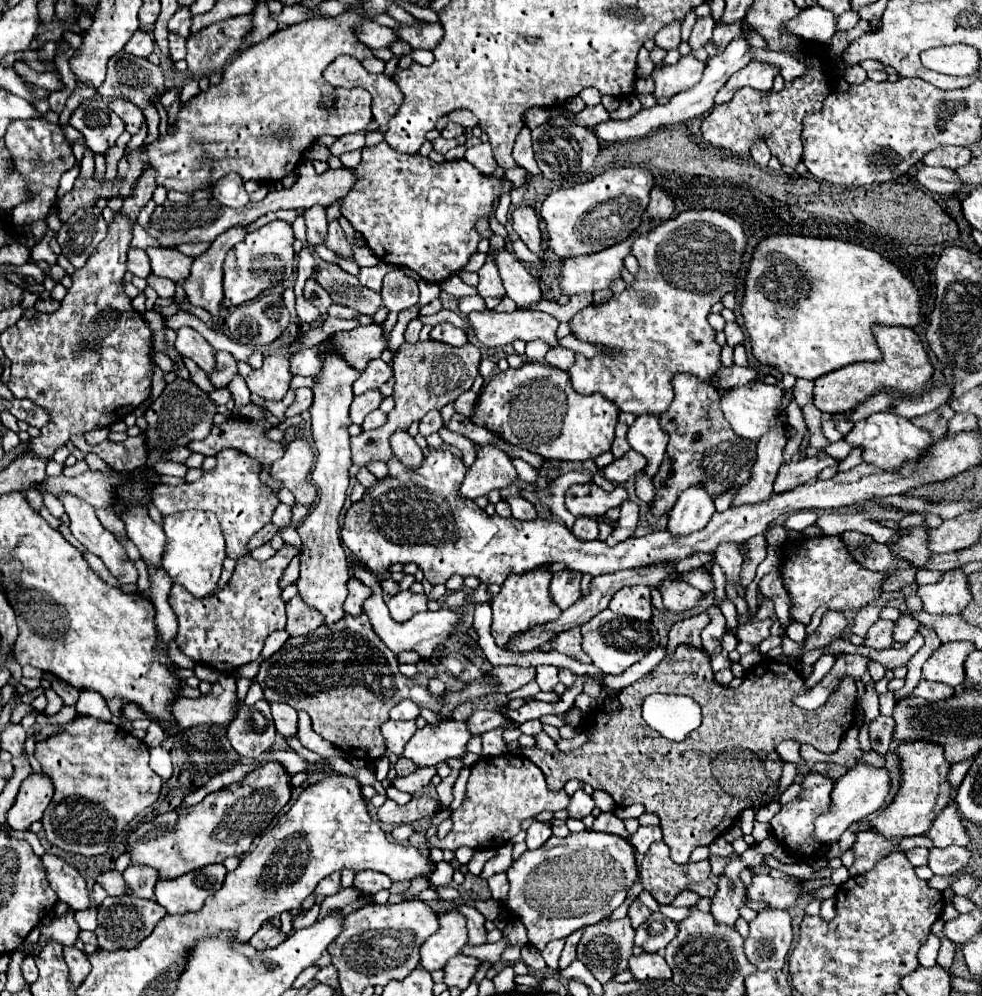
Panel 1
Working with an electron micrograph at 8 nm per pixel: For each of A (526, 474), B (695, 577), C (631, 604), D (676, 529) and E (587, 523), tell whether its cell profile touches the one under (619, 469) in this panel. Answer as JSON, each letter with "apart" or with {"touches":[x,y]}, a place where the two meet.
{"A":"apart","B":"apart","C":"apart","D":"apart","E":"apart"}

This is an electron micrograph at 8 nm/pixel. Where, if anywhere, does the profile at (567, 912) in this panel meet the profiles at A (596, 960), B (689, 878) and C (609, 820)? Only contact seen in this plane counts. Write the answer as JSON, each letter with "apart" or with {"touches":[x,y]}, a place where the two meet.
{"A":{"touches":[592,924]},"B":{"touches":[638,868]},"C":{"touches":[610,832]}}

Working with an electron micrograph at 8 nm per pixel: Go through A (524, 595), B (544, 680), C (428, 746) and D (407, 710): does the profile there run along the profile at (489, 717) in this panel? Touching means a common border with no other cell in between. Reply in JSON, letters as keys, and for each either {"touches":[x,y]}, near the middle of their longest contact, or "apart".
{"A":"apart","B":"apart","C":{"touches":[469,728]},"D":"apart"}

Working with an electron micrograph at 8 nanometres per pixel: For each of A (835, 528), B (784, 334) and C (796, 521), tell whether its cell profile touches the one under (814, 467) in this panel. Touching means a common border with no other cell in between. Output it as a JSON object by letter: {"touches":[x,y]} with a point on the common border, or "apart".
{"A":"apart","B":"apart","C":"apart"}

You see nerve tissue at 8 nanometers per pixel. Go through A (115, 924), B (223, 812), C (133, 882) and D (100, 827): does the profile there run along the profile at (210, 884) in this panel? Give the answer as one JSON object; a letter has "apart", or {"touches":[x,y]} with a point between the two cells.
{"A":{"touches":[161,905]},"B":{"touches":[191,871]},"C":{"touches":[154,888]},"D":"apart"}

